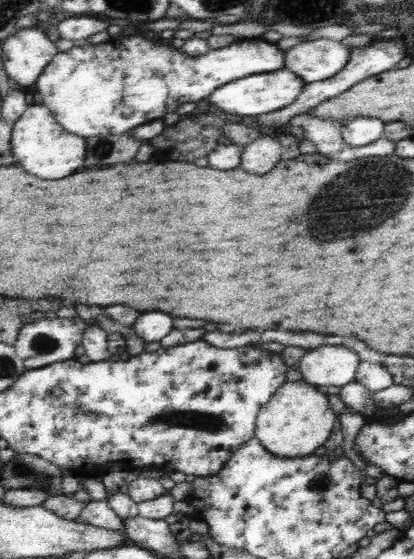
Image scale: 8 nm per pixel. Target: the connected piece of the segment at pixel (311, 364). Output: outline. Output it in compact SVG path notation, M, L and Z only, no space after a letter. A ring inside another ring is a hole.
M321 345L303 354L297 371L310 385L340 387L356 380L359 363L357 354L349 348Z

